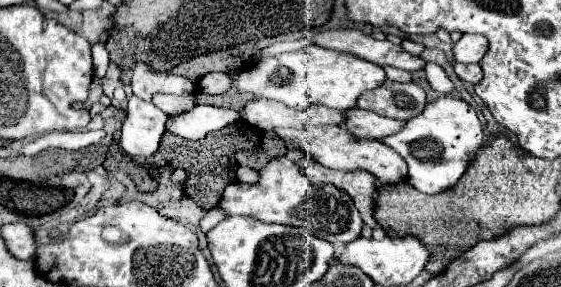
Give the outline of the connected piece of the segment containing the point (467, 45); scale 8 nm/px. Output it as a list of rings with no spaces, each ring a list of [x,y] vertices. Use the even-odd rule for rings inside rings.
[[[462,33],[460,41],[454,43],[454,59],[460,63],[478,63],[488,51],[488,39],[476,33]]]

